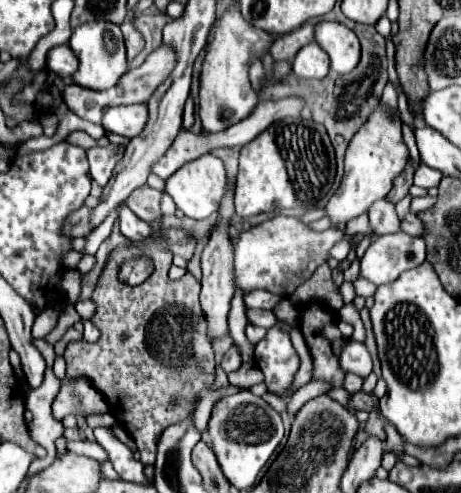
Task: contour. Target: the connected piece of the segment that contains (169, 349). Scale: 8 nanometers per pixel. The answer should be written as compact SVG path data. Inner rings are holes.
M163 217L153 221L151 229L157 229L159 235L157 253L125 253L125 245L109 253L91 295L95 303L91 321L101 331L99 341L73 341L65 349L67 379L87 377L103 393L113 417L137 443L143 465L153 465L155 443L163 429L181 421L191 411L197 391L211 387L215 379L213 347L205 335L205 317L199 307L201 285L191 273L177 281L169 279L173 253L161 235ZM135 255L153 257L155 271L145 283L131 287L117 279L117 269L121 261Z

